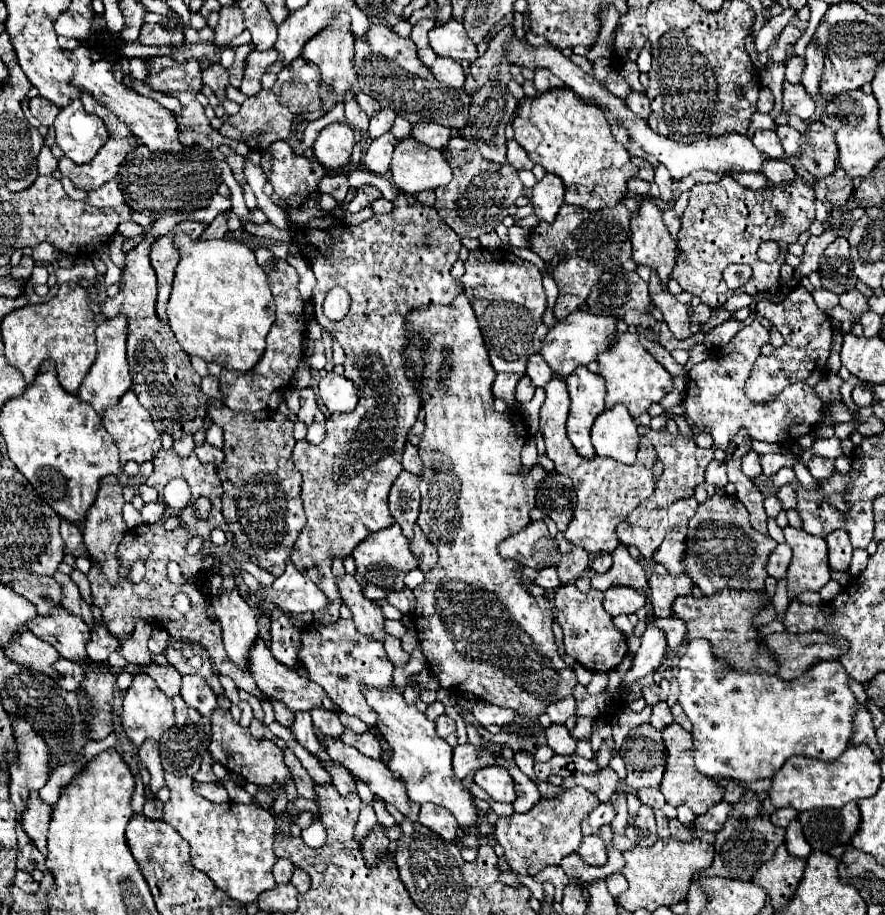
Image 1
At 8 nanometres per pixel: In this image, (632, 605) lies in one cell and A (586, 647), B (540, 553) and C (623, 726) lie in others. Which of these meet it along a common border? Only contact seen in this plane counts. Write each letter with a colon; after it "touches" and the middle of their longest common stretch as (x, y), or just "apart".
A: touches (604, 607)
B: apart
C: apart

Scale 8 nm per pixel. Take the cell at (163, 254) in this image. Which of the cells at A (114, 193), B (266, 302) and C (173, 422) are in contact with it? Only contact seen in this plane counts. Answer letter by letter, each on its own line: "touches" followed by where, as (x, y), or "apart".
A: apart
B: touches (173, 276)
C: touches (157, 284)

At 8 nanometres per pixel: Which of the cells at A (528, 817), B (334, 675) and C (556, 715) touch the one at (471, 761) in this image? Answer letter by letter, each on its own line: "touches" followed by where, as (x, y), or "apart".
A: apart
B: apart
C: apart

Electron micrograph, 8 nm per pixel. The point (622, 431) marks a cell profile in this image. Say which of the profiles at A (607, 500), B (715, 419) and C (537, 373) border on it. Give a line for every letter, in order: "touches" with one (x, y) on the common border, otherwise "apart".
A: touches (621, 462)
B: apart
C: apart

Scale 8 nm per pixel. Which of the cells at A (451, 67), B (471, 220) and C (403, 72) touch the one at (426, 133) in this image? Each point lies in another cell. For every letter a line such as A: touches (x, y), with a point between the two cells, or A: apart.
A: apart
B: touches (448, 140)
C: touches (434, 122)

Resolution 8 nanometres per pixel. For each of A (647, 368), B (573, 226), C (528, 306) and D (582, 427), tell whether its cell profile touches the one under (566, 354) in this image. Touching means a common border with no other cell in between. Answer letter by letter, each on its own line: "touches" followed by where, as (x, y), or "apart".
A: touches (608, 347)
B: touches (567, 316)
C: touches (543, 340)
D: touches (575, 370)

